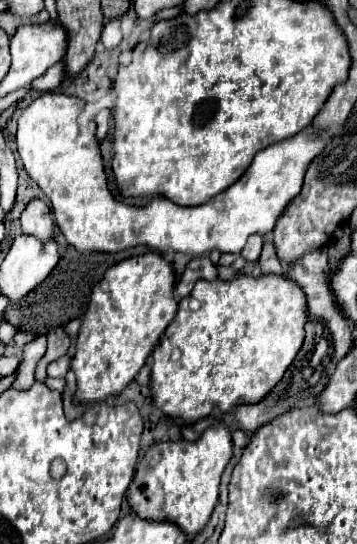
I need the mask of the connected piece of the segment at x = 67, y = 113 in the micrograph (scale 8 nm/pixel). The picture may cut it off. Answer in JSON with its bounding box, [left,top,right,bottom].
[16,92,334,254]

